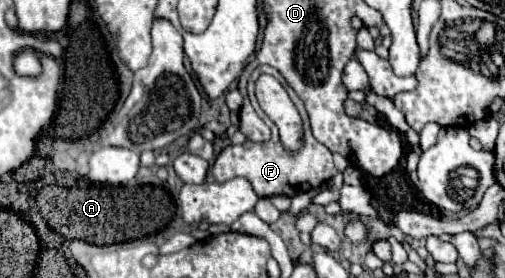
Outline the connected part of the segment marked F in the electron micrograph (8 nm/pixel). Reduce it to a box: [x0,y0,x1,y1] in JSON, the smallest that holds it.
[212,65,338,197]

